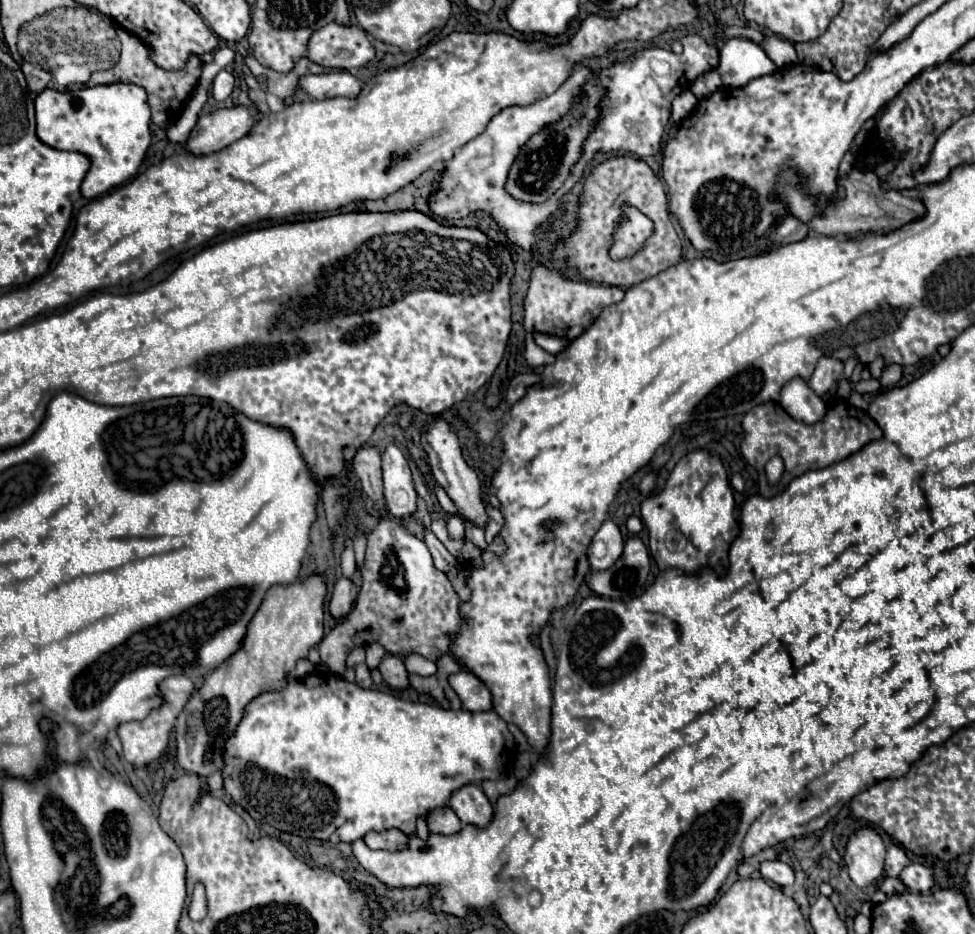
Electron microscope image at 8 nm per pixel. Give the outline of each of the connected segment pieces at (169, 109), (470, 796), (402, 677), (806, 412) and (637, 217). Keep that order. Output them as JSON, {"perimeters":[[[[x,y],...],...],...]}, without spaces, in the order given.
{"perimeters":[[[[116,27],[116,33],[118,33],[118,37],[122,41],[120,61],[112,69],[108,69],[108,71],[96,71],[96,73],[92,73],[88,85],[110,85],[110,83],[118,83],[118,81],[140,85],[148,93],[148,105],[152,109],[152,123],[156,123],[156,125],[168,123],[174,117],[174,113],[178,113],[182,109],[182,101],[184,103],[188,101],[190,93],[194,91],[194,87],[198,83],[200,71],[202,71],[202,67],[206,63],[200,57],[192,57],[182,71],[166,71],[166,69],[158,67],[156,63],[152,63],[148,59],[146,47],[132,33],[124,31],[122,27]]],[[[464,785],[458,789],[450,797],[450,807],[464,825],[476,825],[478,829],[488,827],[494,813],[494,807],[480,785]]],[[[386,655],[380,663],[380,673],[384,681],[394,689],[408,689],[410,687],[410,673],[404,667],[404,661],[396,655]]],[[[792,379],[782,387],[780,405],[790,417],[806,425],[814,425],[826,413],[826,403],[802,379]]],[[[628,205],[628,209],[624,209],[624,221],[620,221],[620,229],[616,229],[616,245],[608,249],[608,255],[616,257],[616,261],[620,261],[620,257],[632,257],[632,253],[644,245],[648,233],[652,233],[652,221],[648,221],[640,209]]]]}

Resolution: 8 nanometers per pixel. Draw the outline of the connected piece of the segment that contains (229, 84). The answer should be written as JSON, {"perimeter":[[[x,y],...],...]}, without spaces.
{"perimeter":[[[220,69],[218,75],[214,77],[214,83],[212,83],[212,95],[216,101],[224,101],[226,97],[230,97],[234,89],[234,75],[226,69]]]}

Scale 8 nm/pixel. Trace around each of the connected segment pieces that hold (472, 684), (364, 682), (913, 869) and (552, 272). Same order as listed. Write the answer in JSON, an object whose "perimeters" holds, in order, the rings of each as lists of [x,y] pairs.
{"perimeters":[[[[460,671],[452,675],[450,679],[452,689],[458,693],[458,697],[464,703],[464,709],[468,711],[488,711],[492,707],[492,695],[488,687],[472,673]]],[[[358,665],[356,667],[356,683],[360,685],[360,687],[364,687],[364,689],[368,689],[370,685],[372,685],[372,677],[370,677],[370,669],[368,669],[368,665]]],[[[908,863],[898,877],[910,891],[930,891],[934,887],[934,879],[932,879],[932,869],[924,867],[922,863]]],[[[536,267],[532,271],[530,289],[524,301],[524,329],[528,333],[548,333],[562,339],[576,339],[580,333],[584,333],[596,317],[602,313],[604,307],[618,303],[624,299],[624,291],[619,287],[603,285],[602,289],[596,289],[596,285],[588,283],[572,283],[566,281],[564,275],[560,275],[556,269]]]]}

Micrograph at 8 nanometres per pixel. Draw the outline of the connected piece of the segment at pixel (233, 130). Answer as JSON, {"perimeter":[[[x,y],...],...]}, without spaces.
{"perimeter":[[[228,107],[200,115],[184,149],[188,153],[196,153],[196,157],[216,153],[228,147],[232,141],[244,137],[250,131],[252,123],[260,117],[260,113],[248,107]]]}

